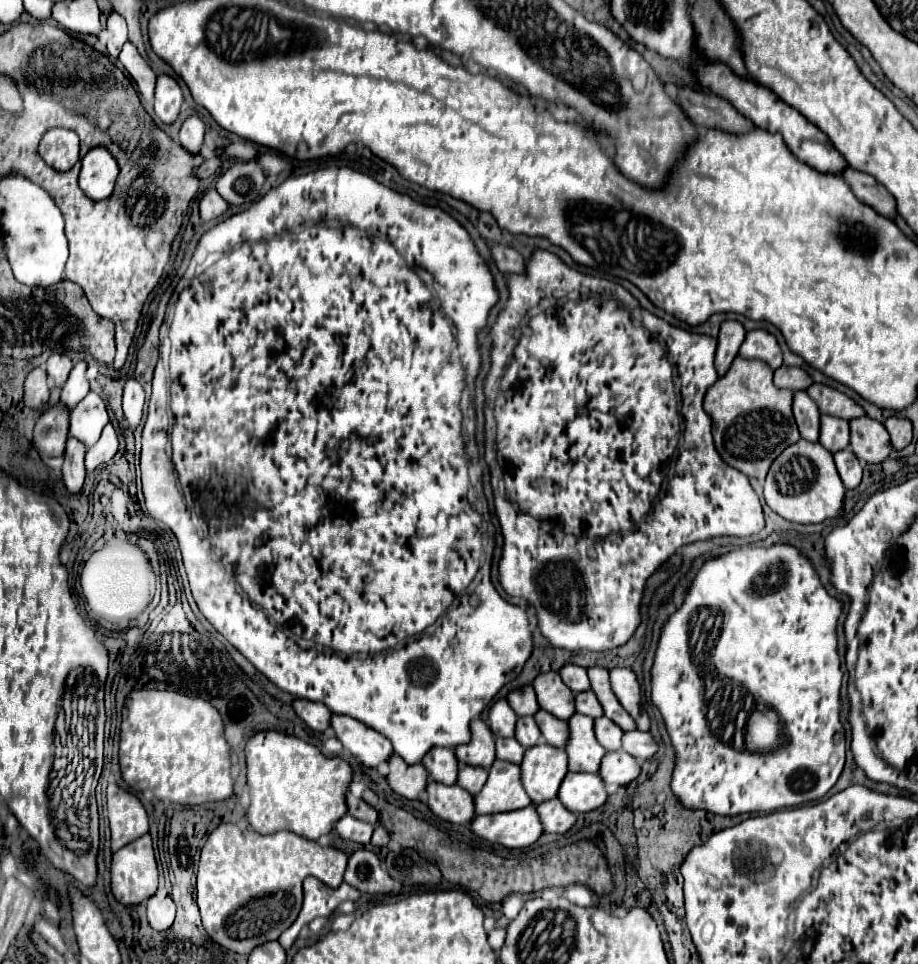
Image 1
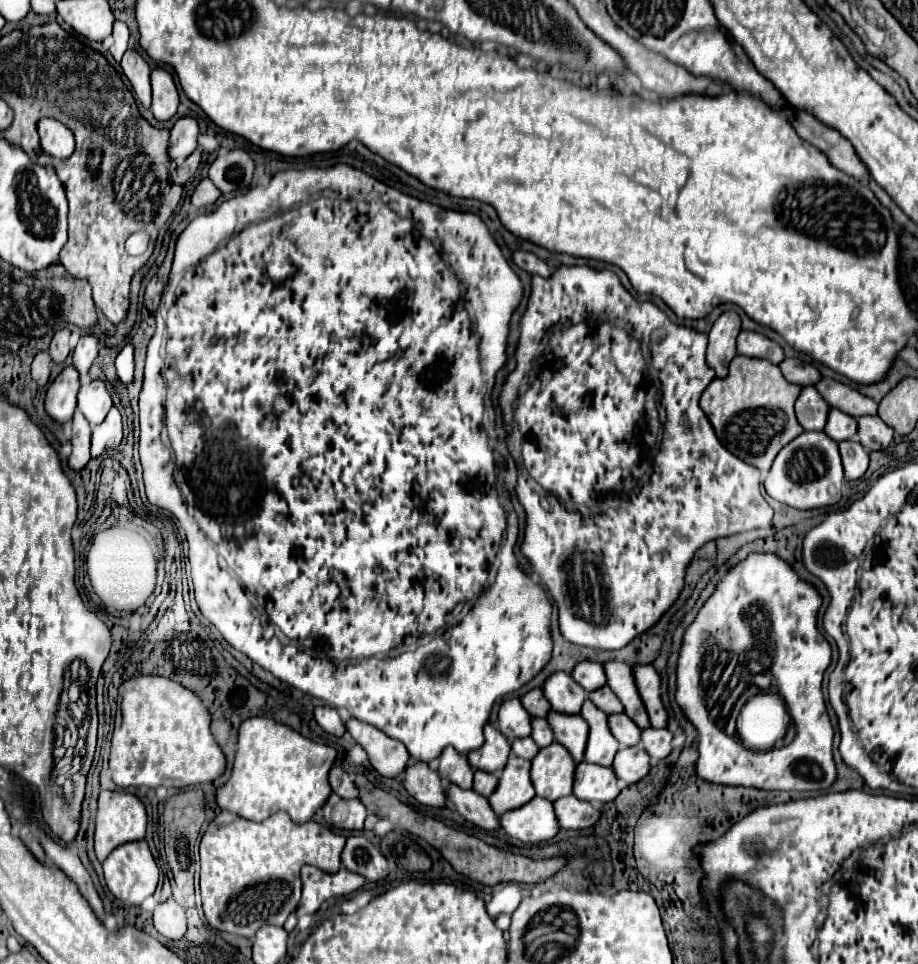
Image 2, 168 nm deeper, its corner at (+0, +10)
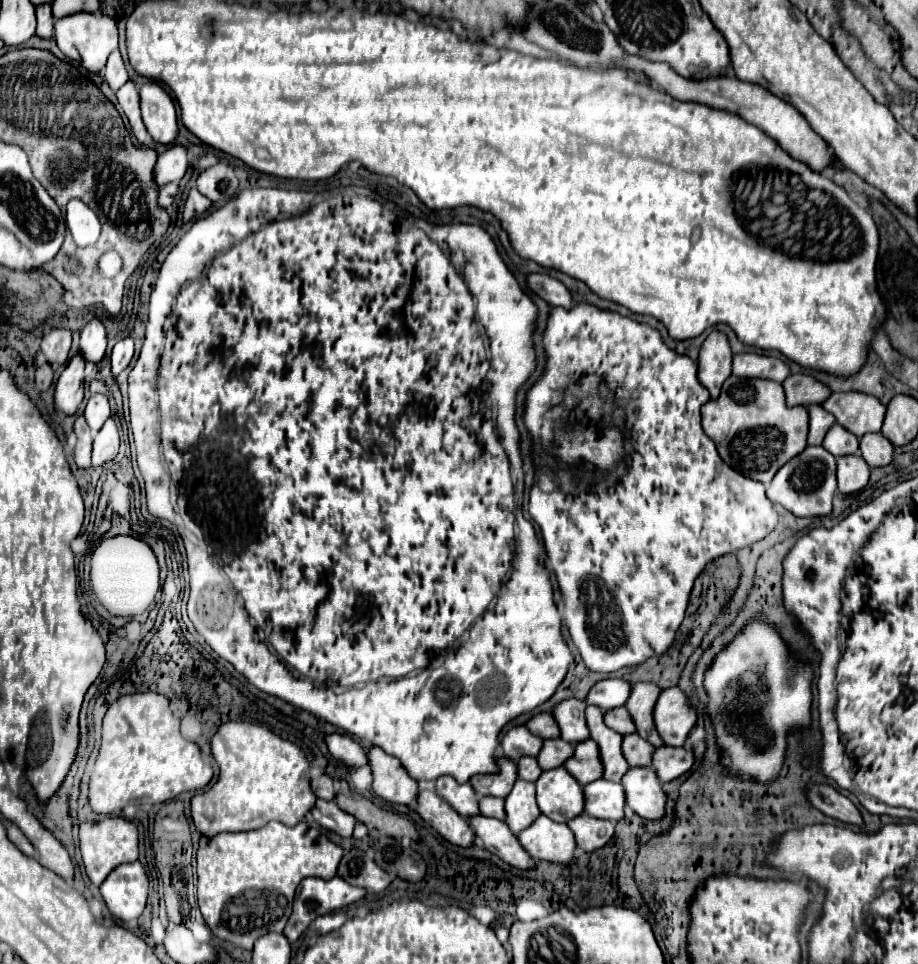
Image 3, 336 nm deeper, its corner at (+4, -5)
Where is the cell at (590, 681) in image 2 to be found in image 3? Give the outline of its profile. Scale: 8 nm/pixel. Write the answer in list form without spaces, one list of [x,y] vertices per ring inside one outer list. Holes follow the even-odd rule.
[[[612,678],[600,680],[590,688],[586,704],[598,706],[602,710],[612,710],[616,706],[622,706],[624,700],[628,698],[628,686],[630,684],[624,680],[612,680]]]

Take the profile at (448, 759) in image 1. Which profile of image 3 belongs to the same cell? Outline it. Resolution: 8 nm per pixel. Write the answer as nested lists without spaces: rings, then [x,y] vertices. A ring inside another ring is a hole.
[[[440,776],[436,780],[436,794],[442,796],[460,816],[478,814],[478,796],[470,784],[458,784],[452,776]]]

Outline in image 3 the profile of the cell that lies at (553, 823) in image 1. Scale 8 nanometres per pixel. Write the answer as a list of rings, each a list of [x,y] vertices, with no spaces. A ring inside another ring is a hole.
[[[578,814],[576,818],[566,822],[568,828],[574,832],[576,846],[590,852],[596,848],[602,848],[614,834],[614,822],[592,818],[588,814]]]

